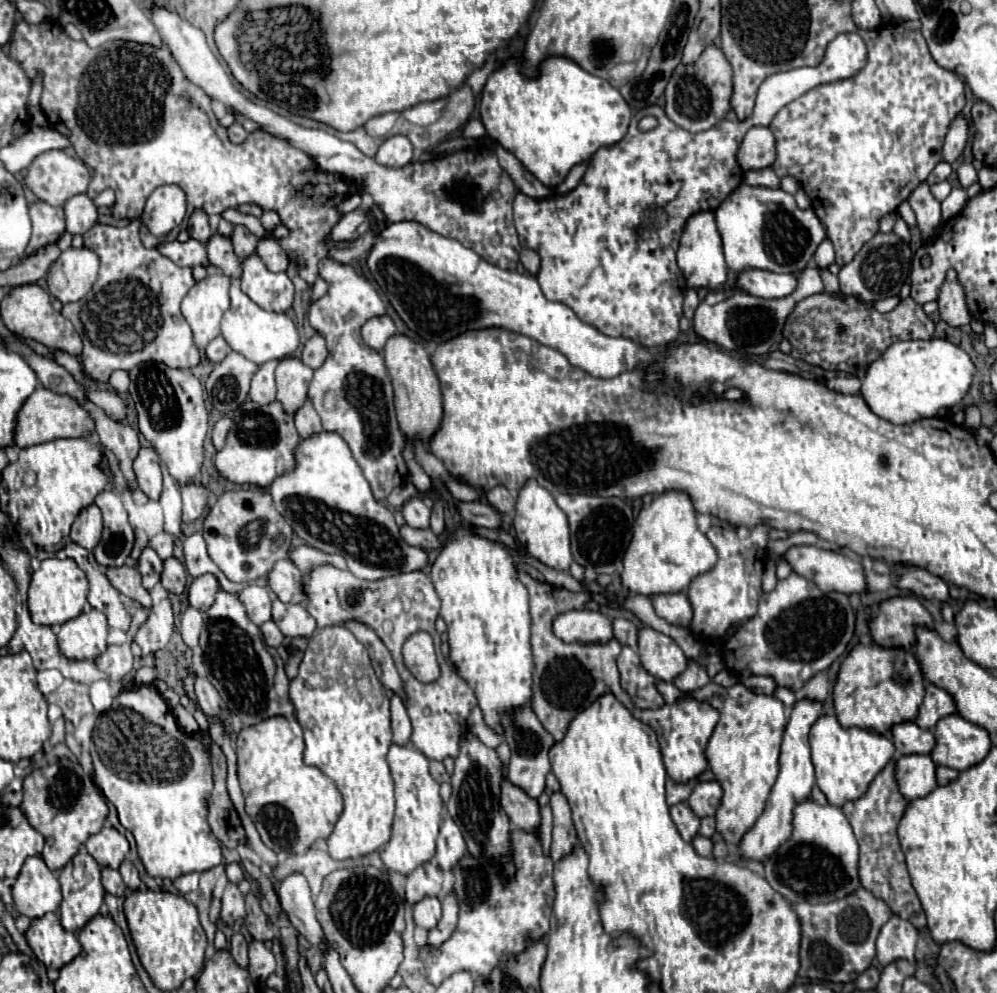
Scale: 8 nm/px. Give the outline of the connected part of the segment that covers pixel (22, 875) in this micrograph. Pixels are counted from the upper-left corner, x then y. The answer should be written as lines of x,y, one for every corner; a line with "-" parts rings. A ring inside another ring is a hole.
31,856
25,860
15,884
13,900
19,914
31,920
45,916
47,912
57,912
61,904
61,890
57,876
45,866
41,856

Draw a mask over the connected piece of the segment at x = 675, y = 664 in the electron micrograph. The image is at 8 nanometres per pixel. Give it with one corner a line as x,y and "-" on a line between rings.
649,626
639,632
639,656
643,668
663,682
673,682
687,668
687,658
675,640

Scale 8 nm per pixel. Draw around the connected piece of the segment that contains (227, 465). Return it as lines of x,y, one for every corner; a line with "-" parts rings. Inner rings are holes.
247,400
233,414
233,428
229,430
225,448
215,454
215,466
221,476
235,484
269,486
275,478
289,474
297,466
295,448
301,444
301,436
295,430
293,416
285,414
281,404
273,402
267,406
253,404

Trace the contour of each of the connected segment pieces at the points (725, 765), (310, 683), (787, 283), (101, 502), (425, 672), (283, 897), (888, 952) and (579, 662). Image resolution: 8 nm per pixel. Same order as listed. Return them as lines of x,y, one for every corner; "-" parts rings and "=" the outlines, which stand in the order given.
707,684
691,694
699,702
713,704
721,718
713,730
707,744
707,762
713,770
717,782
723,788
723,800
717,808
717,832
727,844
737,846
745,832
757,822
763,812
769,790
779,772
779,756
783,732
787,726
787,716
783,704
773,696
753,694
743,684
723,688
717,684
=
345,626
317,628
317,632
313,632
313,636
309,638
299,674
291,680
289,696
295,706
295,716
305,734
305,764
317,766
323,774
331,776
345,800
345,808
335,824
335,830
327,838
329,856
333,860
349,860
377,852
391,840
395,796
393,778
385,756
393,740
389,726
389,698
373,672
365,646
=
749,270
737,276
739,286
759,298
785,298
797,290
797,276
795,274
775,274
775,272
761,272
=
107,488
97,496
95,504
103,512
103,536
95,548
95,558
105,568
119,568
125,564
133,548
133,528
127,522
127,510
123,502
=
419,630
411,634
403,644
403,660
409,672
421,682
433,682
439,678
439,666
435,658
433,638
429,632
=
293,872
277,884
277,896
283,912
287,914
293,928
303,934
313,946
325,950
325,938
321,924
315,918
313,894
303,874
=
891,916
877,938
877,962
881,966
887,966
901,958
913,960
917,934
919,930
913,924
901,920
899,916
=
527,572
519,574
521,582
529,590
529,604
531,604
531,648
535,658
535,670
533,670
533,698
531,708
545,726
545,730
555,738
555,742
561,742
569,724
579,714
579,710
587,710
597,698
605,694
613,694
625,708
633,710
635,704
629,698
629,694
619,684
619,668
617,658
621,654
621,644
617,640
609,640
603,644
565,644
551,632
553,618
561,612
561,600
589,600
589,594
585,592
569,592
565,588
555,588
547,582
533,580

